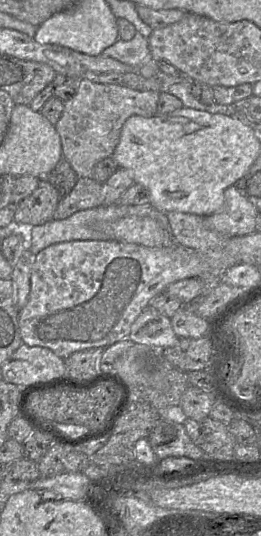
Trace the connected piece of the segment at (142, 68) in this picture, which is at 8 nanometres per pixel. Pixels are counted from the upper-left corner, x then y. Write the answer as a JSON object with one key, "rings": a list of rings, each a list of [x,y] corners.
{"rings":[[[136,31],[130,41],[118,39],[113,45],[106,48],[102,56],[113,58],[136,69],[145,78],[156,78],[167,88],[176,83],[189,83],[192,79],[179,72],[177,76],[167,75],[159,70],[157,62],[152,59],[148,38]]]}

